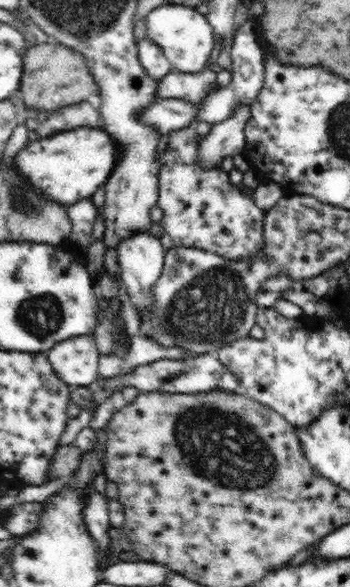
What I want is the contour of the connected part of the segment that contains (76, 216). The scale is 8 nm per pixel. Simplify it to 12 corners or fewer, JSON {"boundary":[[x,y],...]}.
{"boundary":[[91,199],[66,205],[72,244],[91,244],[98,208]]}

